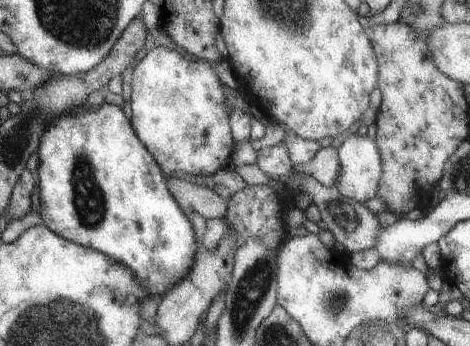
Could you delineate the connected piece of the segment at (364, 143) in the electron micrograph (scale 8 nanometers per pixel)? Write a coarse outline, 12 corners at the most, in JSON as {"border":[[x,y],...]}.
{"border":[[352,134],[339,148],[341,194],[376,197],[383,157],[375,138]]}

